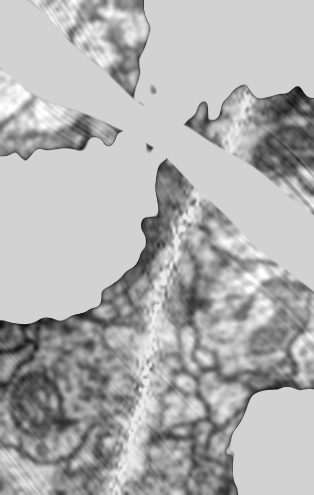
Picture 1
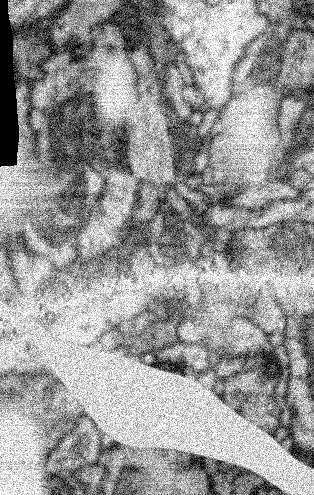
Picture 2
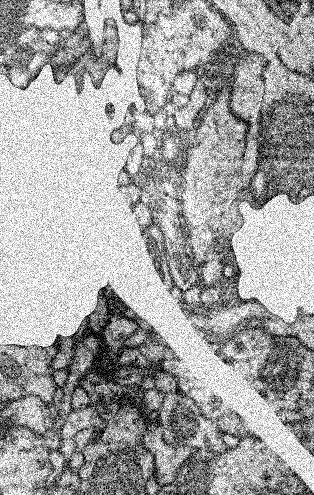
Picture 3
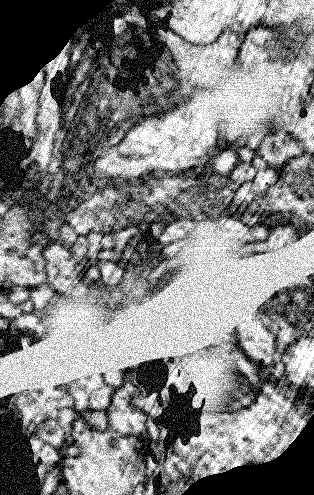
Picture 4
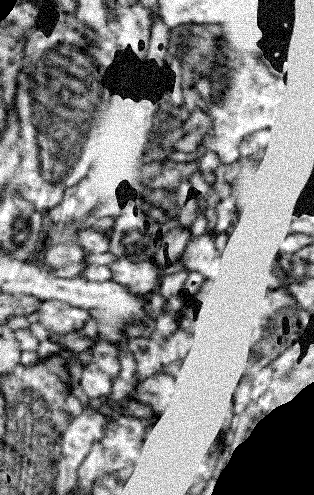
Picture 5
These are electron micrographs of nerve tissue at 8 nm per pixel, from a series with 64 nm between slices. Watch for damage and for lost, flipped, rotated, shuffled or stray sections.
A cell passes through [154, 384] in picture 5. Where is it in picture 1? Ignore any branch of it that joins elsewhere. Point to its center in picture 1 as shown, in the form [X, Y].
[227, 398]

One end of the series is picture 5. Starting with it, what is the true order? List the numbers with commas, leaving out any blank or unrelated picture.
5, 2, 3, 4, 1

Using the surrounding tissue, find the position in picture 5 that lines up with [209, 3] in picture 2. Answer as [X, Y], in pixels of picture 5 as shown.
[260, 67]

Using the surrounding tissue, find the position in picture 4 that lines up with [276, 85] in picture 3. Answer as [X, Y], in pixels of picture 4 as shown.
[189, 66]

